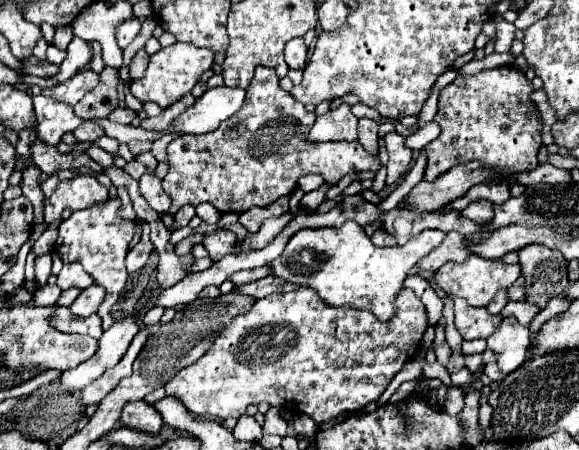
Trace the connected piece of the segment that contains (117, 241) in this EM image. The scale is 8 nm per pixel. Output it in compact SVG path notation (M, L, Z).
M115 197L81 211L73 211L73 215L67 221L59 223L59 237L53 247L63 263L73 263L73 261L81 263L83 269L93 277L93 285L105 289L103 303L99 305L97 311L97 315L103 319L103 329L109 329L109 325L115 323L115 319L111 317L111 305L117 303L119 293L125 287L127 281L125 255L135 235L135 221L121 219L117 215L119 207L121 207L121 199Z

